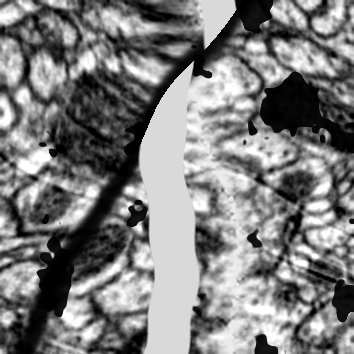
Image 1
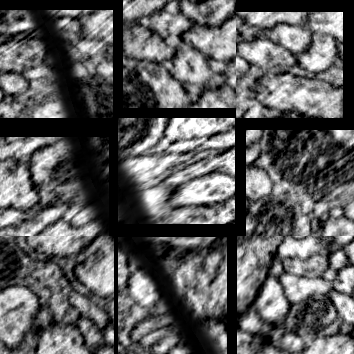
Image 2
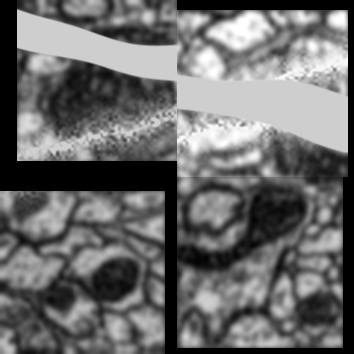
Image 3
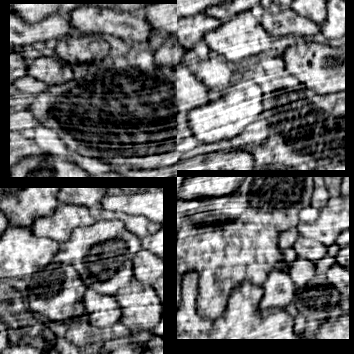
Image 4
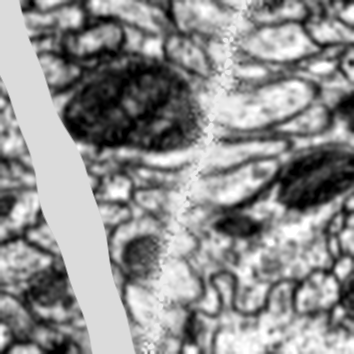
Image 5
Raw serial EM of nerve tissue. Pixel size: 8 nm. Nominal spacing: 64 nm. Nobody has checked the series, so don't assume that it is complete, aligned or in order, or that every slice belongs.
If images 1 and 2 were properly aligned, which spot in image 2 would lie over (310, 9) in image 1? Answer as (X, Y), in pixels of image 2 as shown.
(291, 45)

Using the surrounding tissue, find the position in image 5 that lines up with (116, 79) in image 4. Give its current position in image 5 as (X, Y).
(126, 64)

